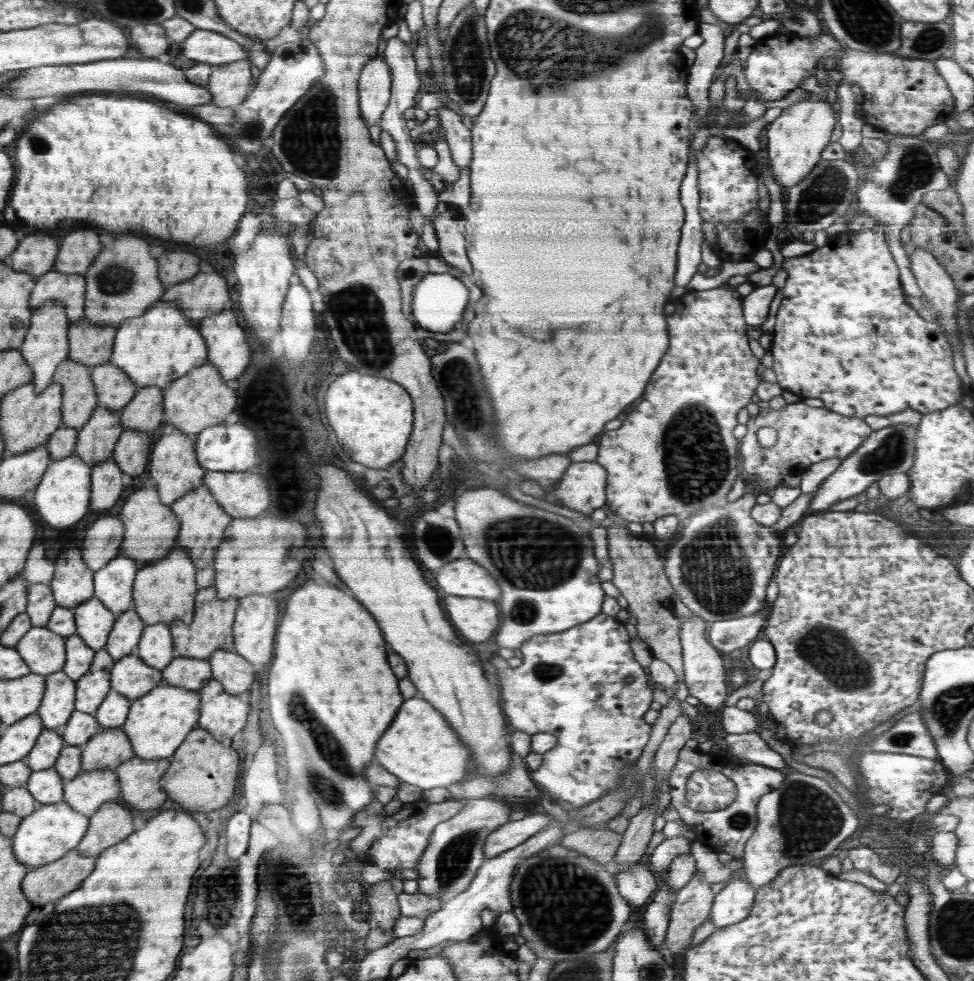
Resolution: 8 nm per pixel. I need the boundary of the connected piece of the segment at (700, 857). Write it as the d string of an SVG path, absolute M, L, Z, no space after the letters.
M698 839L692 841L690 852L696 860L695 874L698 874L700 880L704 880L710 887L712 884L728 880L732 871L744 868L743 858L733 858L732 862L722 864L717 858L717 853L712 852L708 845L700 843Z

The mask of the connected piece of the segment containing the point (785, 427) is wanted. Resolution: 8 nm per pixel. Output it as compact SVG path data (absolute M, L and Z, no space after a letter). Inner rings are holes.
M802 401L786 404L781 409L761 408L756 416L750 417L747 433L740 439L738 450L743 474L748 474L748 484L756 490L771 492L787 476L799 476L816 462L828 458L840 458L843 461L856 452L873 431L864 419L841 416L828 408L812 407ZM766 426L774 428L778 434L776 444L769 448L762 447L756 439L756 432Z

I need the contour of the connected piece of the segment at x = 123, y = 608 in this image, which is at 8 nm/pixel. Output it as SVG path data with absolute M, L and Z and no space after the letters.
M122 554L94 573L94 597L102 601L116 618L133 608L133 582L138 572L136 561Z

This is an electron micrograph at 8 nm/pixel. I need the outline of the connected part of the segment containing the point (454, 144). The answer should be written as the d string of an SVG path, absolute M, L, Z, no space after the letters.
M446 106L438 109L440 127L444 128L446 144L452 152L454 163L461 169L469 167L473 156L471 132L455 111Z

